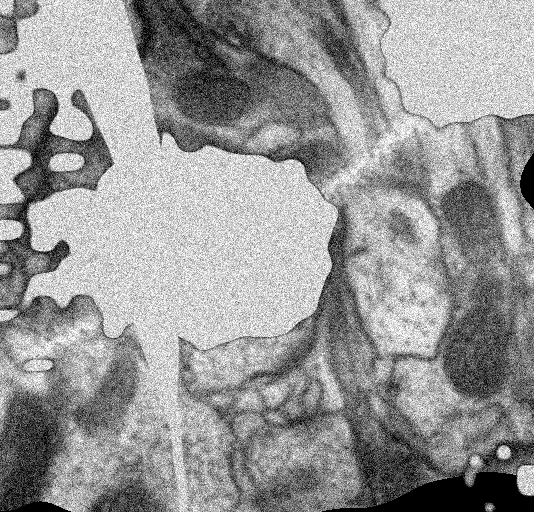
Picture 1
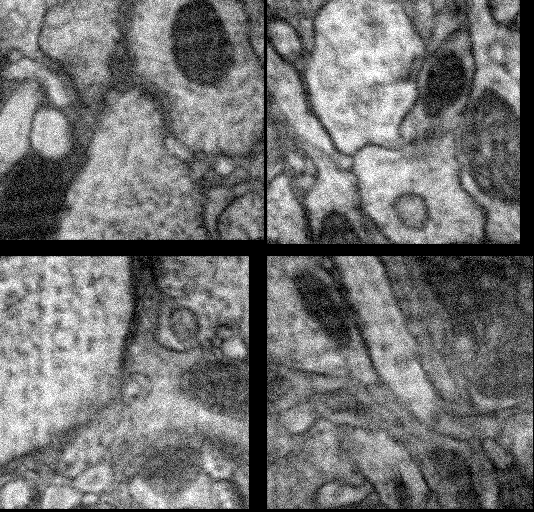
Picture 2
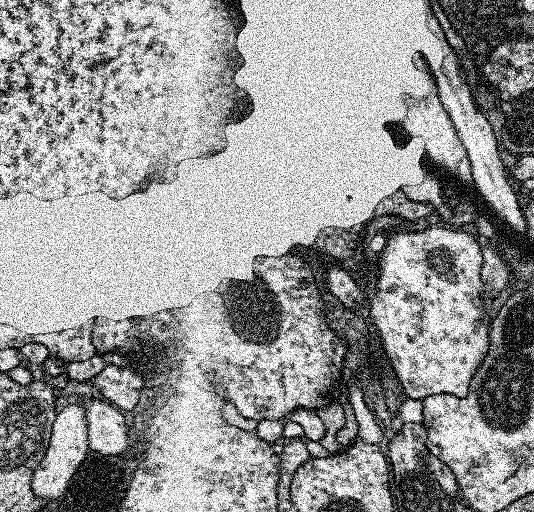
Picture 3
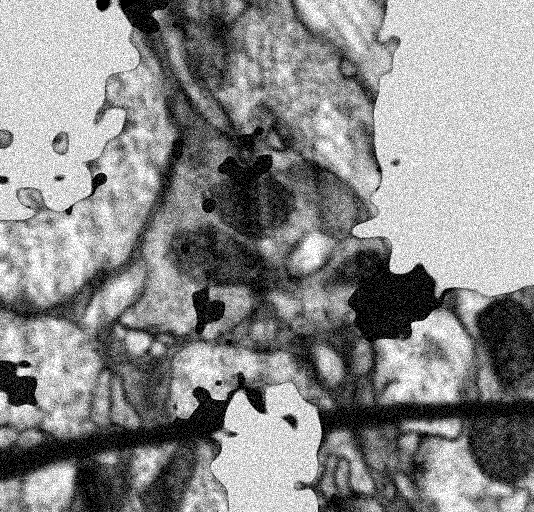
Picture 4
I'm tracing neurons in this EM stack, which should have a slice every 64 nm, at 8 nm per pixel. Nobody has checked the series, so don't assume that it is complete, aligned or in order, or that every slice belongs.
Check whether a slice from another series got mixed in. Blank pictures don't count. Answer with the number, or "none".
none

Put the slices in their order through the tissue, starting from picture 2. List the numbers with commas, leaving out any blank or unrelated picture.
2, 3, 1, 4

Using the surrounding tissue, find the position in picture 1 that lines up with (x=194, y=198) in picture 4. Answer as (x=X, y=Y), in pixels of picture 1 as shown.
(x=155, y=90)

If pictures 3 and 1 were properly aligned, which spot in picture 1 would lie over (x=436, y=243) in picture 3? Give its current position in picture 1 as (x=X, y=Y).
(x=396, y=208)

